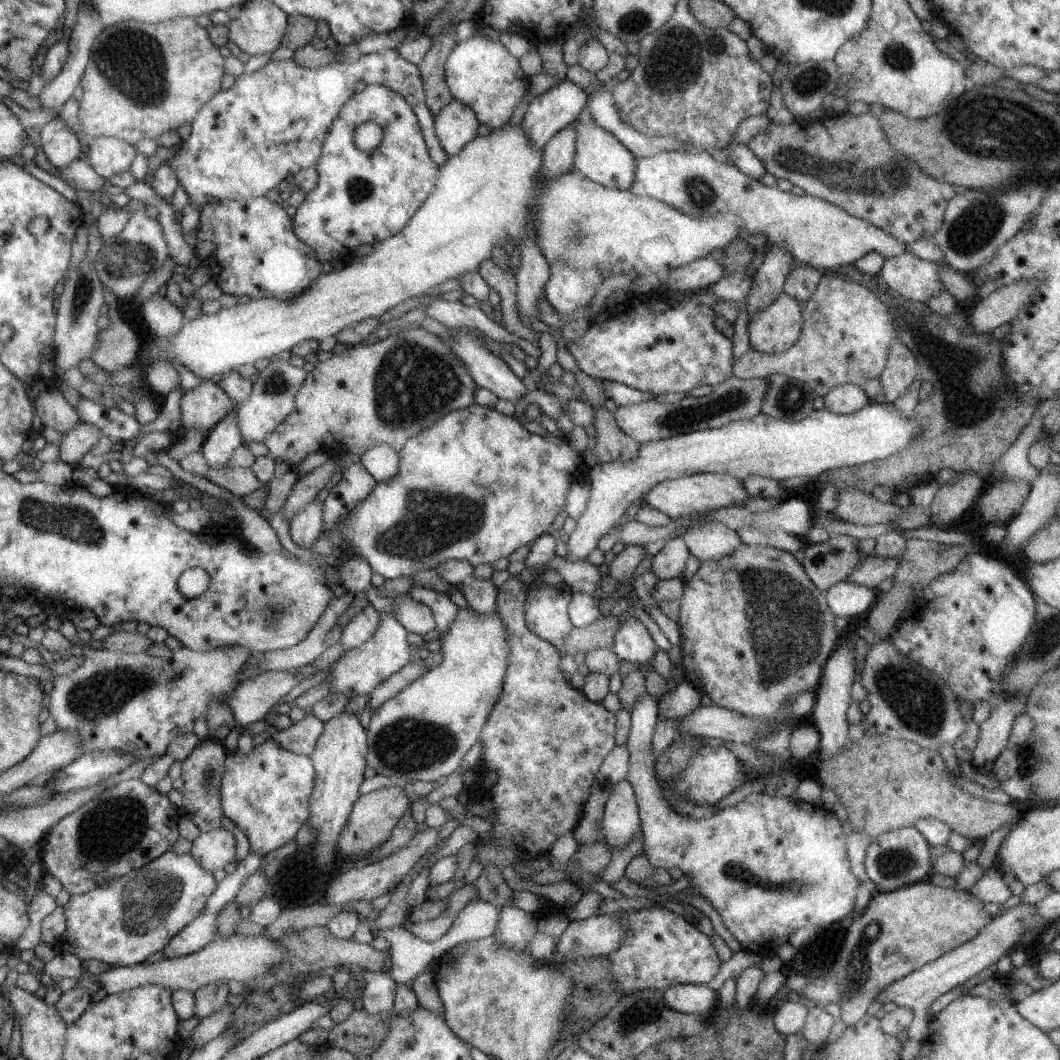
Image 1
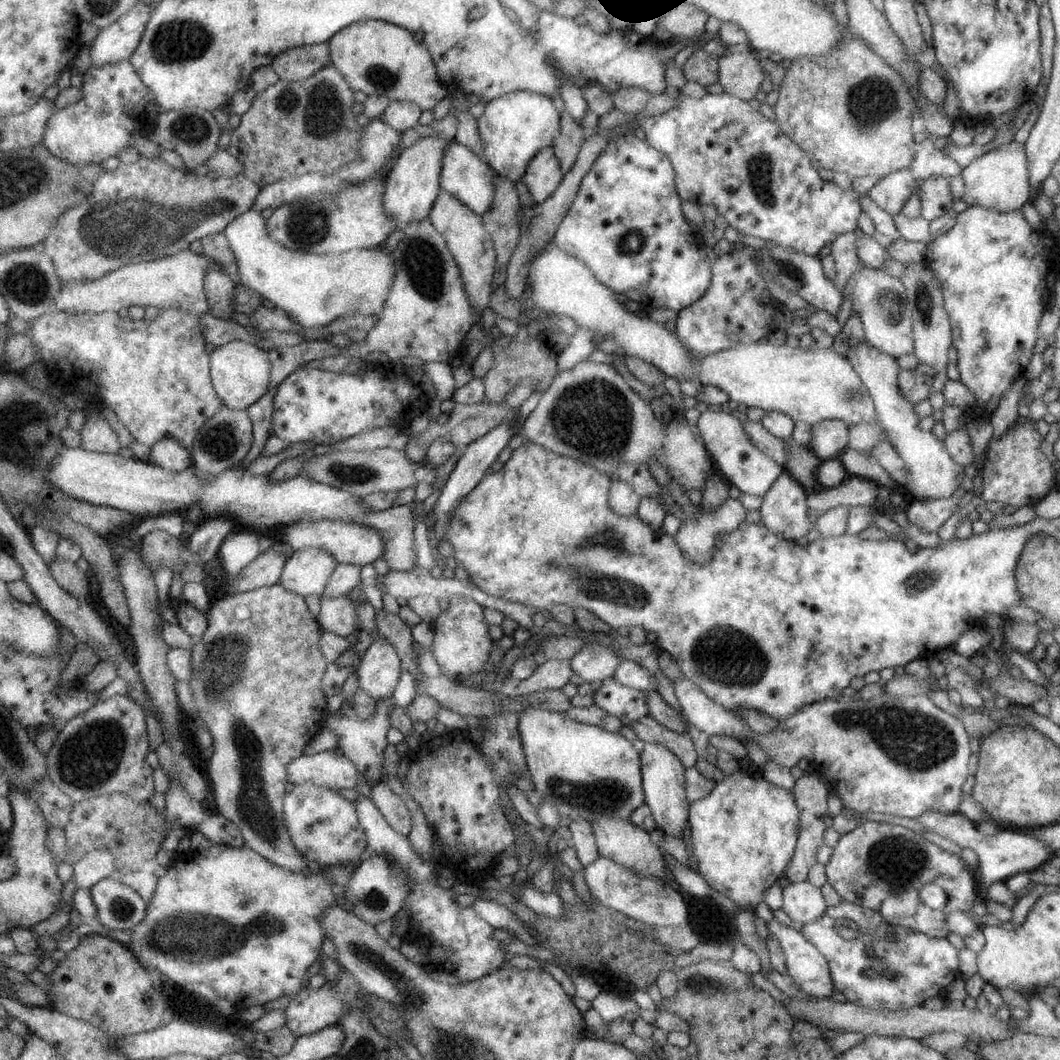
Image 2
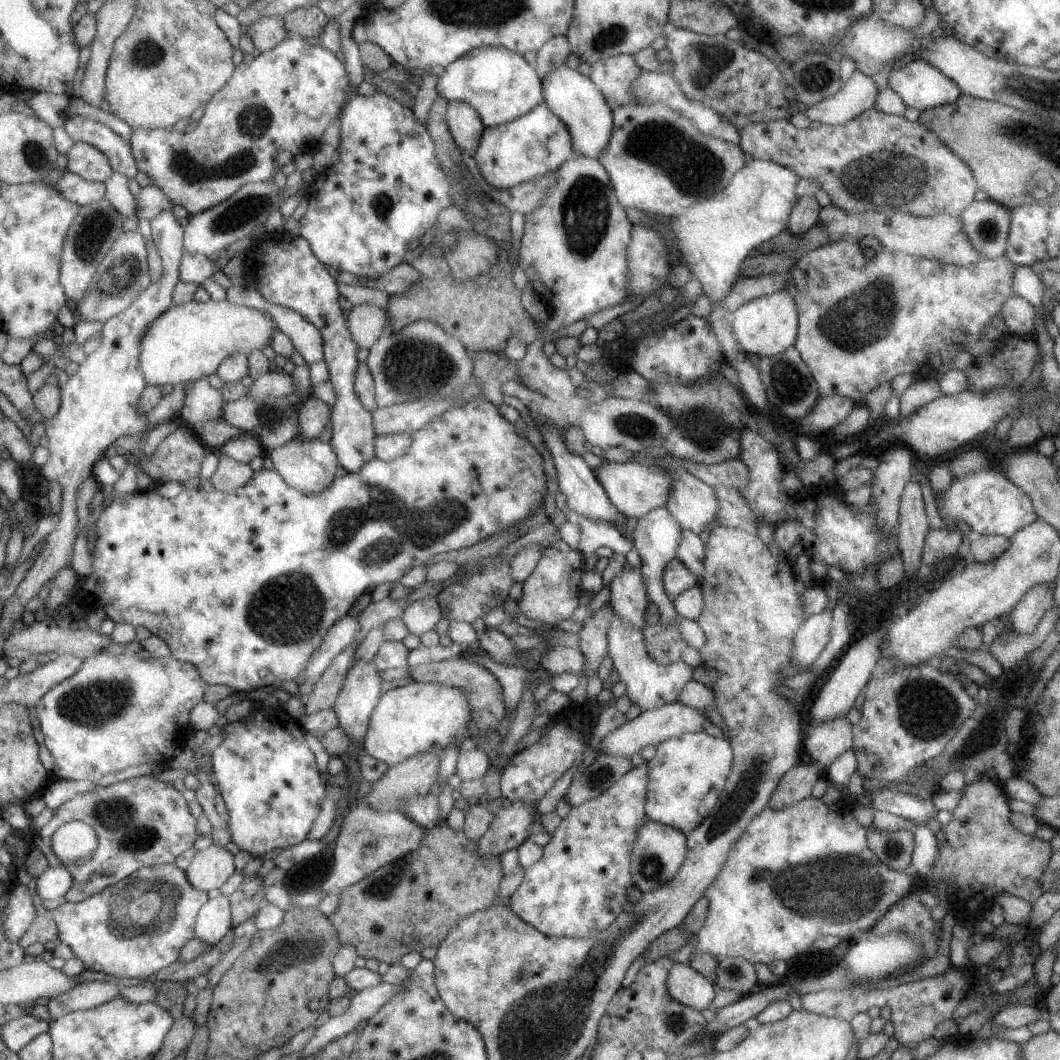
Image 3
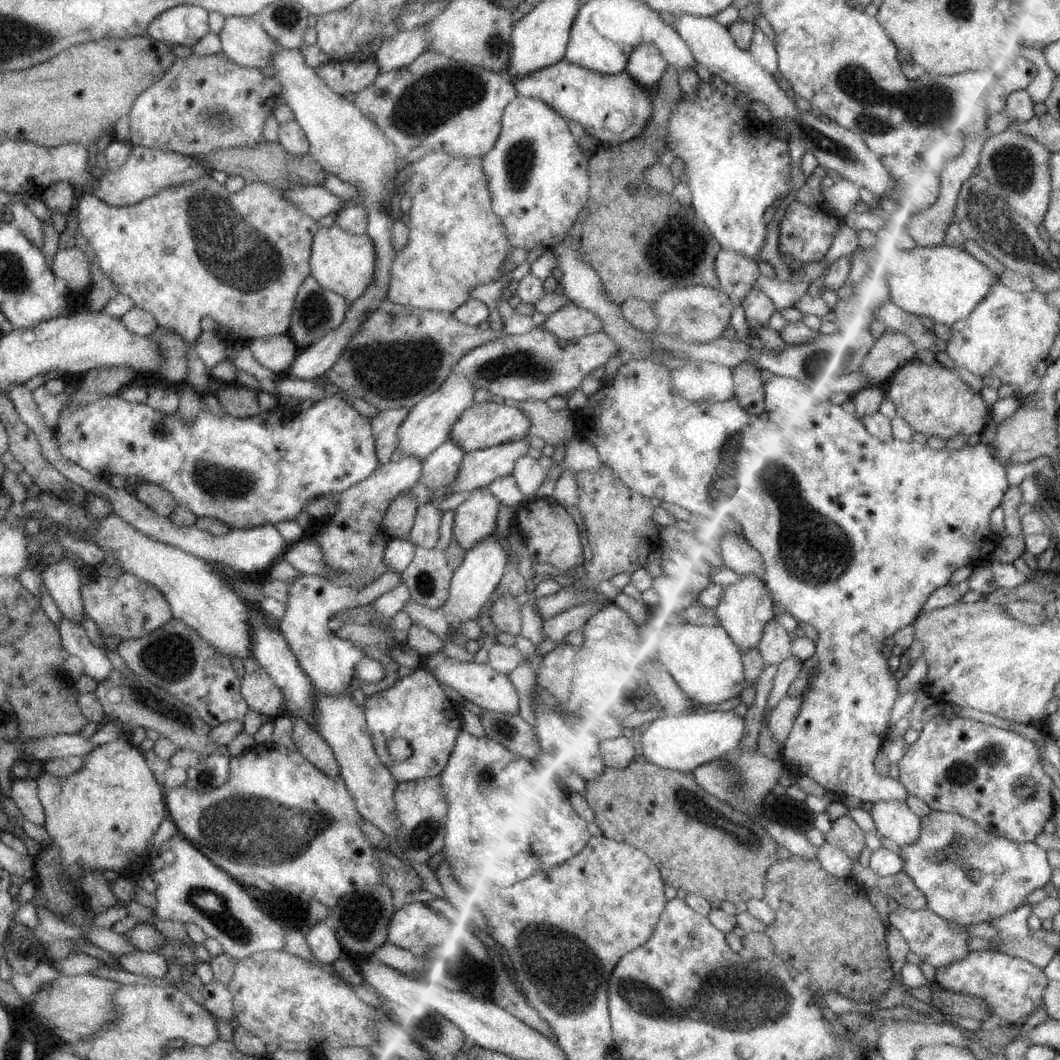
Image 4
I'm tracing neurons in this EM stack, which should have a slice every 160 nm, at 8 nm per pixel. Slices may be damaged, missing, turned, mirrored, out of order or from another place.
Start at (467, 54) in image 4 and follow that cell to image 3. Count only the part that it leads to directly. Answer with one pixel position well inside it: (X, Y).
(613, 77)

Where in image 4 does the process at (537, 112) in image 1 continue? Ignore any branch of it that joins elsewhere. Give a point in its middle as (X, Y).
(614, 108)

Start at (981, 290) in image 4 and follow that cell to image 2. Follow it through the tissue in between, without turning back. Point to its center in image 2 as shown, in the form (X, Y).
(812, 386)

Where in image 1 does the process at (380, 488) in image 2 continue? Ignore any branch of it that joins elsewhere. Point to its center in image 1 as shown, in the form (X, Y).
(736, 400)

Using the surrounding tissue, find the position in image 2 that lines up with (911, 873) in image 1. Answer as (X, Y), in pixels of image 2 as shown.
(103, 924)

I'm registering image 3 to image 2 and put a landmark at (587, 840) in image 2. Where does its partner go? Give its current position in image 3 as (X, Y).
(426, 794)

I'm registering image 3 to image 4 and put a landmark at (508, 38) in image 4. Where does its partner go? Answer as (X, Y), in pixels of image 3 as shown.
(602, 92)

